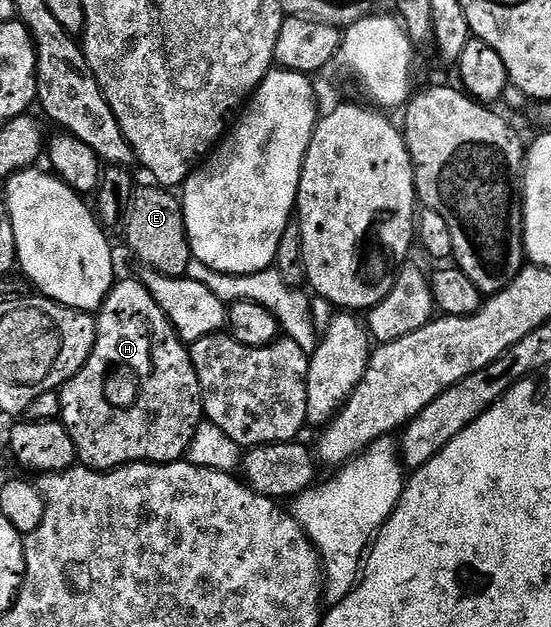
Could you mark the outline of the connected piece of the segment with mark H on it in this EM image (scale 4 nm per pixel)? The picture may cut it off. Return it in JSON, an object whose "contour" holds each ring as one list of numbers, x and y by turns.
{"contour":[[133,279,133,281,118,280,112,291,105,296,105,302,101,305,96,318,97,342,87,359,87,363,59,390,61,395,61,416,59,420,75,443,78,462,86,469,108,471,119,469,123,465,132,465,139,461,148,461,154,465,170,465,173,461,182,460,188,454,191,439,203,420,201,388,199,387,197,372,189,358,186,342,182,341,181,336,175,332,173,324,167,319,167,315,159,307,159,303,155,303,151,291,147,291,147,287,137,279]]}

